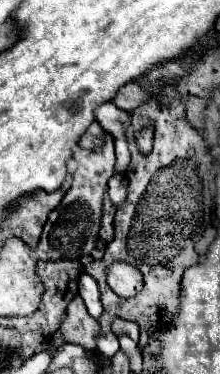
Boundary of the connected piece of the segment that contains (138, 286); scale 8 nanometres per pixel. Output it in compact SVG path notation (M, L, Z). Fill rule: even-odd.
M115 261L107 265L107 285L119 297L133 297L143 289L143 275L127 261Z

